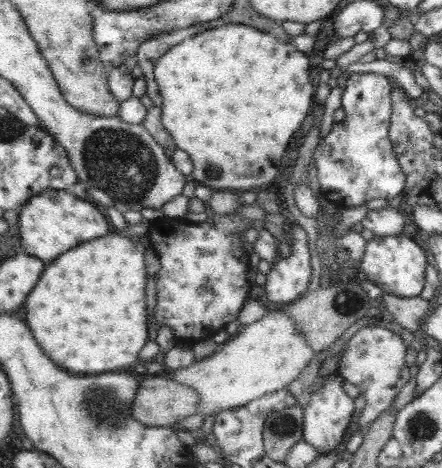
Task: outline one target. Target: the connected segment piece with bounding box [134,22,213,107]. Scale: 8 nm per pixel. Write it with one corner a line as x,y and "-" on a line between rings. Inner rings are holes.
213,22
178,29
176,31
160,32
159,34
152,35
152,38
146,38
144,42
141,42
134,55
138,58
138,66
142,68
142,77
146,80
146,96
150,97
154,106
161,107
163,103
154,76
156,61
163,54
166,54
168,49
171,49
172,46
176,46
177,44
180,44
180,42
194,37
197,32
209,30
209,28
213,28

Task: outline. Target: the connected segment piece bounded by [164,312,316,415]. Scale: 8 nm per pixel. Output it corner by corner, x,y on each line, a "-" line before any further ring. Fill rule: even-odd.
268,312
264,318
250,325
241,326
234,336
224,342
224,349
213,353
204,359
200,359
187,368
166,371
164,374
173,382
192,388
199,399
197,414
212,415
213,412
221,412
229,409
237,409
248,405
252,400
262,398
269,393
283,390
291,382
298,378
302,369
308,365
315,356
314,350
308,346
304,334
296,330
294,320
284,312

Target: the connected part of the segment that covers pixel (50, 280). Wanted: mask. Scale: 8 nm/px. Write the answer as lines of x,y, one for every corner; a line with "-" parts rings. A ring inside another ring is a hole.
106,234
98,237
92,242
84,242
74,247
74,250
68,250
60,254
60,258
56,258
54,264
46,266
44,274
40,276
40,282
34,286
34,290
28,294
28,298
24,301
22,312
26,312
26,324
32,330
38,346
44,350
44,354
48,354
48,358
52,358
52,362
56,362
56,366
62,366
70,372
76,374
100,374
100,372
108,373
108,370
127,371
132,362
136,362
138,352
142,350
142,346
148,340
148,328
146,328
146,302
144,302
144,286
146,286
146,270
144,270
144,246
132,242
128,235
124,234

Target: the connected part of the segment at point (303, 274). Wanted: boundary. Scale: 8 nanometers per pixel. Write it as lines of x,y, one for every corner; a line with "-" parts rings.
298,223
292,224
291,254
272,263
263,284
263,298
267,302
287,305
302,297
308,290
312,267
306,231

